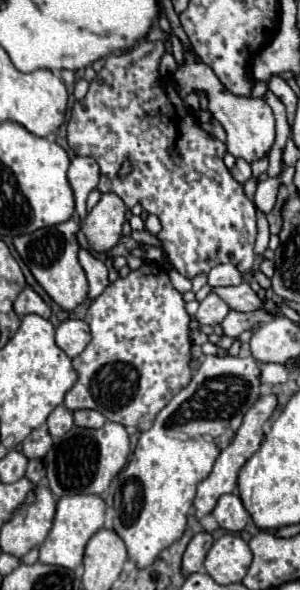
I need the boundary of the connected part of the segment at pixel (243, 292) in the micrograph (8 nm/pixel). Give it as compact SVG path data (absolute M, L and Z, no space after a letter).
M240 283L240 285L228 285L228 287L214 287L212 289L216 295L220 295L230 309L240 311L240 313L248 313L254 309L266 309L270 313L276 313L276 305L274 301L262 301L248 283Z

